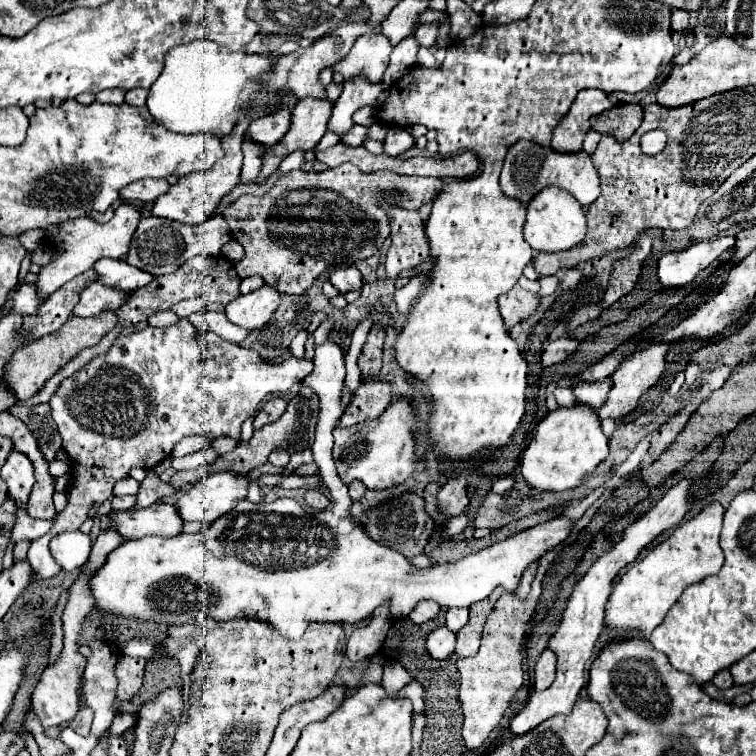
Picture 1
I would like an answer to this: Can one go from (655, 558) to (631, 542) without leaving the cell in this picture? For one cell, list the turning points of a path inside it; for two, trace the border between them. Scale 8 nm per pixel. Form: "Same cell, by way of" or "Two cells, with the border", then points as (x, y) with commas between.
Two cells, with the border (611, 594), (613, 584), (622, 574), (622, 571), (631, 566), (633, 562), (636, 562), (637, 558), (641, 557), (642, 553), (649, 548)

